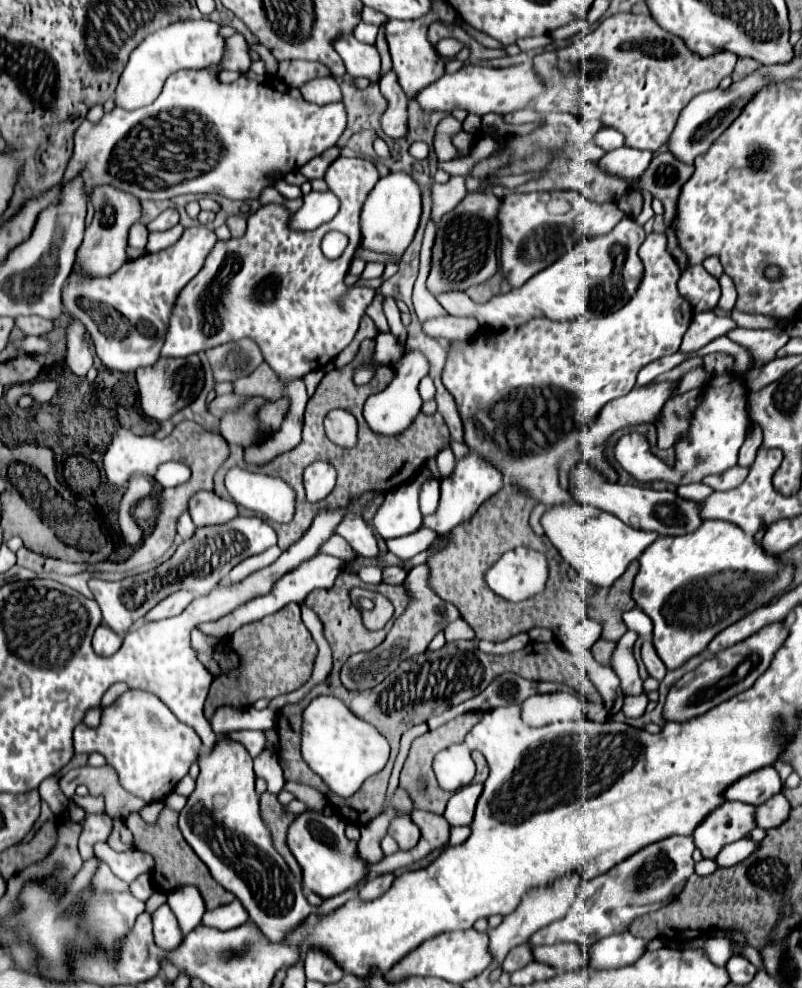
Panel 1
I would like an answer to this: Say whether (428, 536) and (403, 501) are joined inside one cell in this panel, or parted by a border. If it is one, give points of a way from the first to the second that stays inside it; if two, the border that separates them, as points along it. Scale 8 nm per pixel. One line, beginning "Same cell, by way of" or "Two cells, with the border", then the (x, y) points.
Two cells, with the border (386, 541), (404, 538), (405, 536), (415, 533), (416, 531), (418, 531), (418, 529), (420, 529), (420, 527), (422, 527)

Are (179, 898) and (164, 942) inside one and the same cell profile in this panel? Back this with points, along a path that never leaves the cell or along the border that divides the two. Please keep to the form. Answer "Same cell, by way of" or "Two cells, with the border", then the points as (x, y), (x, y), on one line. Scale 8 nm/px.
Two cells, with the border (167, 904), (173, 909), (174, 915), (176, 916), (178, 923), (180, 924), (180, 929), (182, 930), (184, 937)

